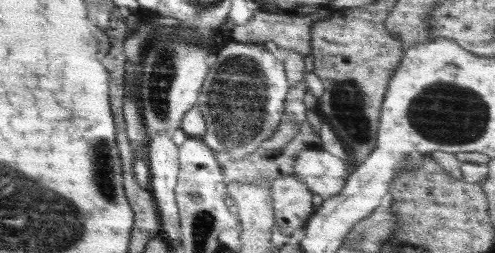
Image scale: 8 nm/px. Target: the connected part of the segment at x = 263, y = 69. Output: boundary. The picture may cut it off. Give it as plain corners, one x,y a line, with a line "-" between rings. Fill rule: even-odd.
230,41
230,44
226,44
216,53
216,62
206,75
196,105
206,122
206,132
201,140
214,152
221,167
232,160
244,160
248,154
259,148
266,138
270,138
276,132
285,114
284,100
288,90
289,84
283,62
262,44

